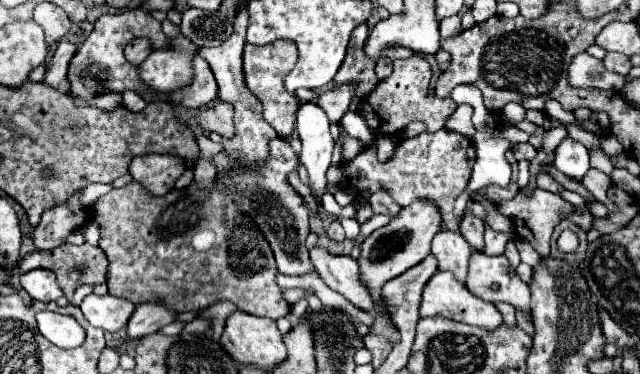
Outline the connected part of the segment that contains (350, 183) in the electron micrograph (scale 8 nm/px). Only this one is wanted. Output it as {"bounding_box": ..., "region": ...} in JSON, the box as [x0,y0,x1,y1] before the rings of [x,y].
{"bounding_box":[327,129,475,231],"region":[[[441,129],[437,133],[421,133],[413,139],[405,139],[397,145],[395,155],[387,163],[377,161],[375,149],[363,149],[353,161],[345,165],[331,165],[327,171],[329,183],[337,183],[351,193],[375,193],[375,189],[387,189],[399,205],[407,207],[417,199],[433,201],[441,213],[439,229],[459,231],[459,223],[453,217],[455,197],[467,187],[471,169],[475,163],[475,145],[471,139],[459,133]]]}

